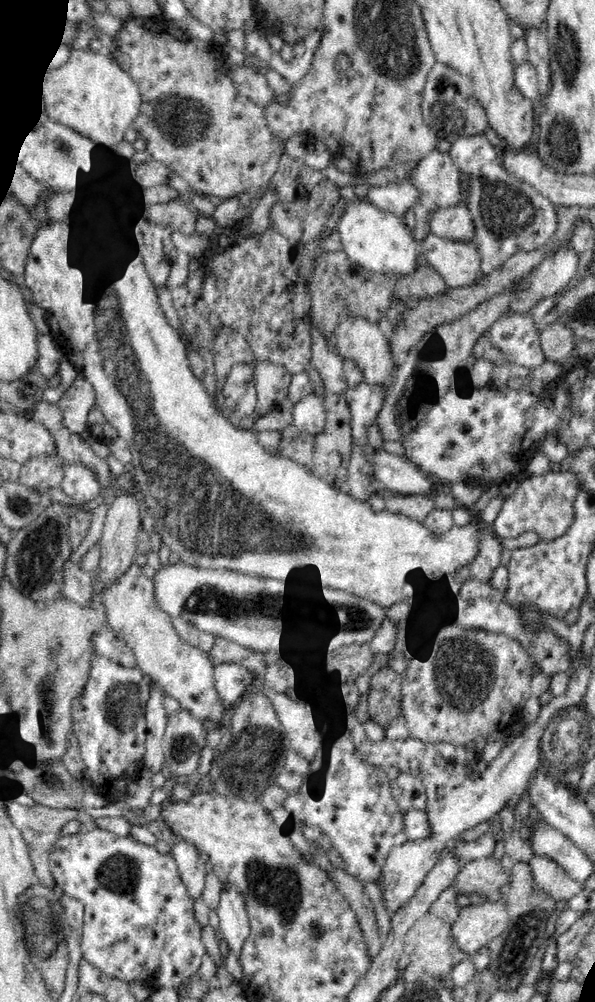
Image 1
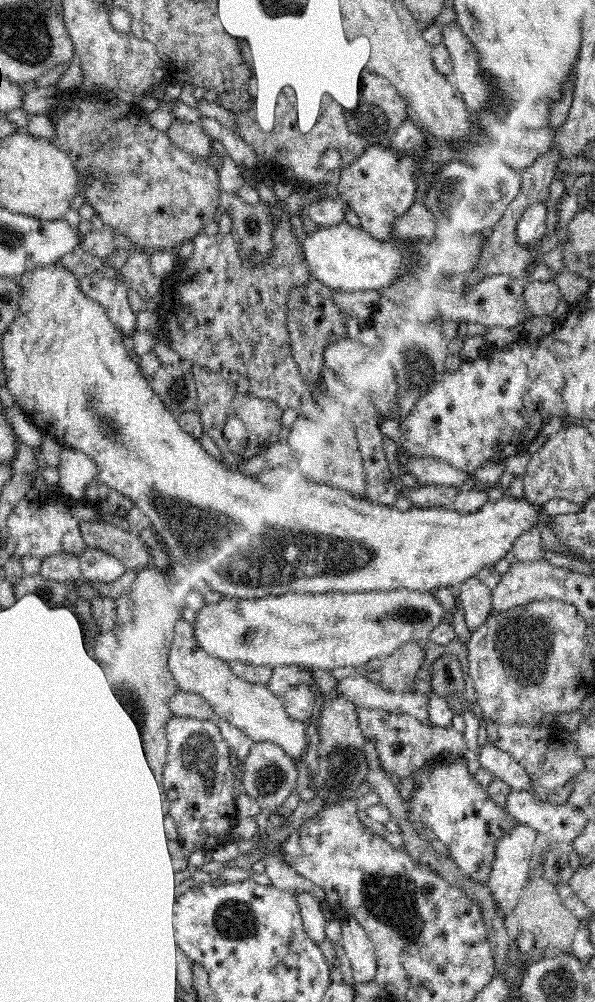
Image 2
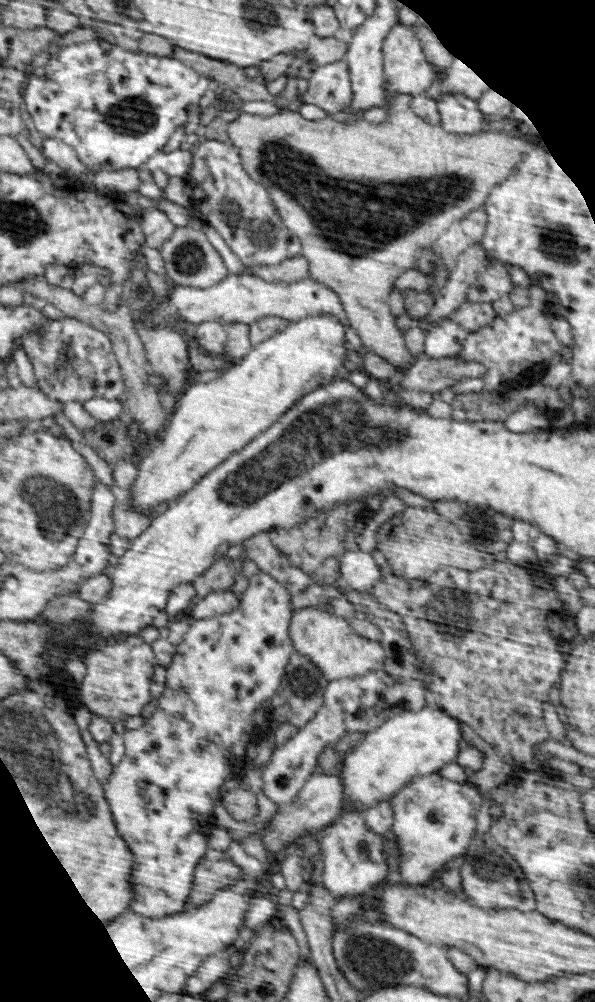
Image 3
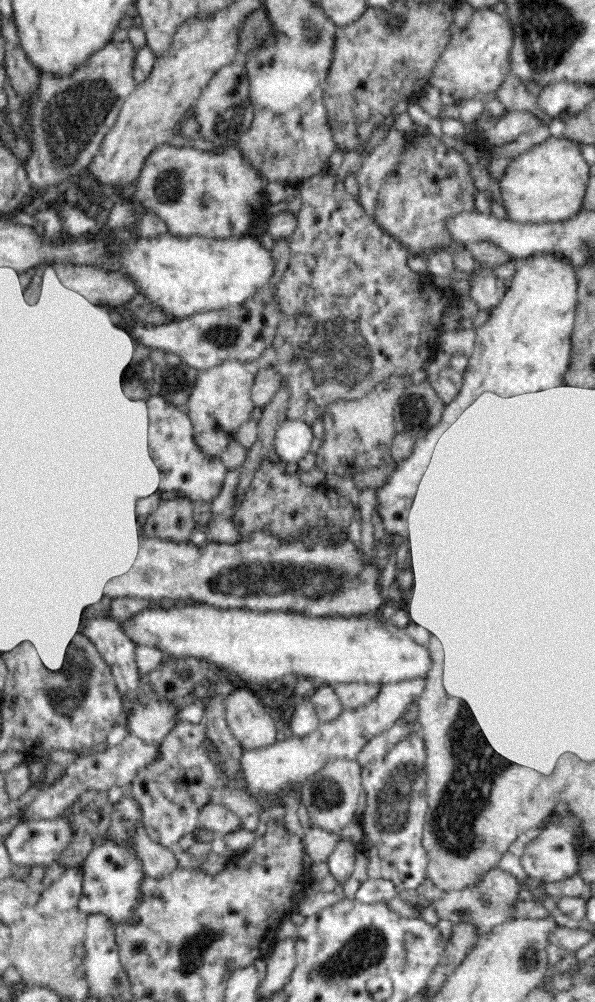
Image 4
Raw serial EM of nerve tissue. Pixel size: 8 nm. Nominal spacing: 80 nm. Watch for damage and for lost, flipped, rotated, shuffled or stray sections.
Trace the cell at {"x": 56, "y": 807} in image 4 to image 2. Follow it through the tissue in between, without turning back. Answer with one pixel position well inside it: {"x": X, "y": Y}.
{"x": 504, "y": 765}

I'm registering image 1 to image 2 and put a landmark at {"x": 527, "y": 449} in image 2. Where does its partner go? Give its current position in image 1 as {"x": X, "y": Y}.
{"x": 511, "y": 483}

